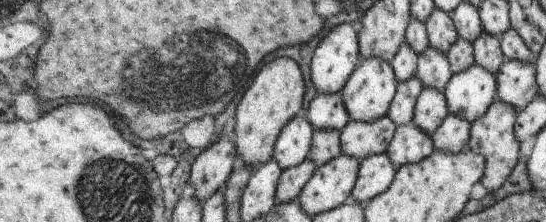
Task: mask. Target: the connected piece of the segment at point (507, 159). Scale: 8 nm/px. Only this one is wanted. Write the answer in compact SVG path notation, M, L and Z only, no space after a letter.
M497 98L488 108L488 112L480 118L476 118L471 124L468 148L474 154L482 154L485 160L484 172L481 178L482 185L488 193L498 190L510 176L516 166L520 143L514 136L514 125L516 125L517 112L506 102L500 102Z

